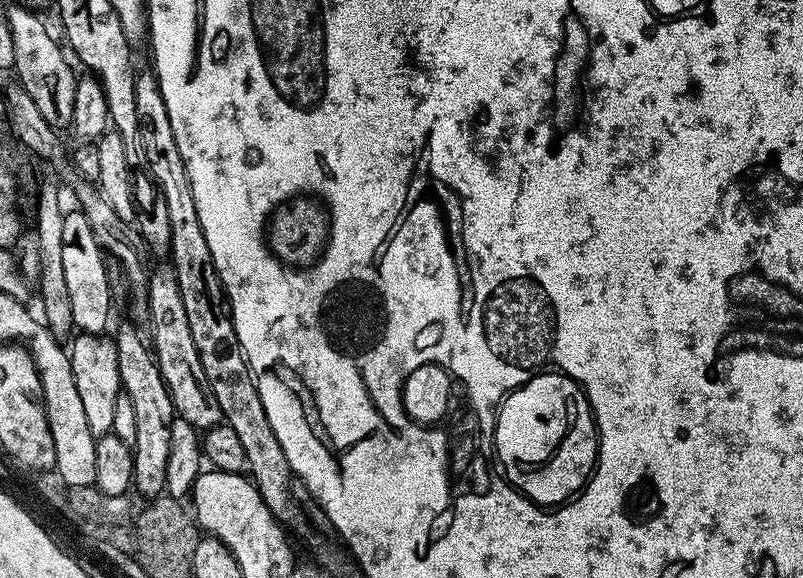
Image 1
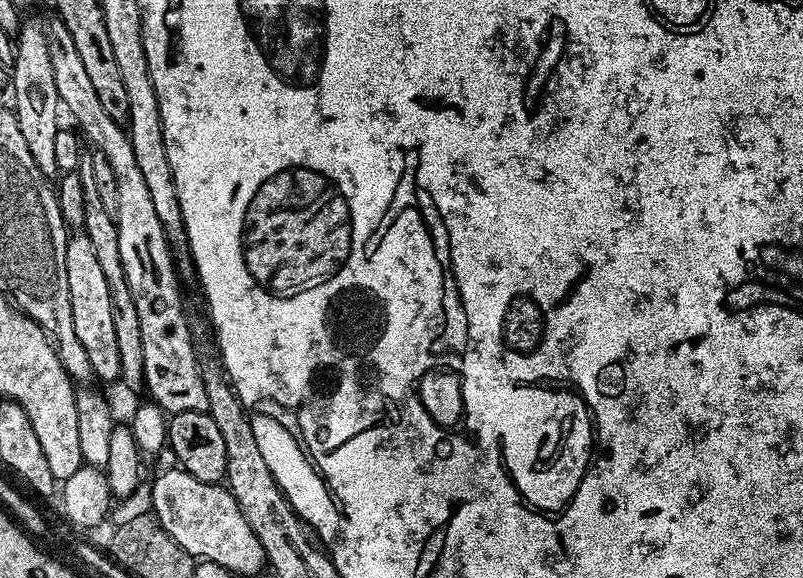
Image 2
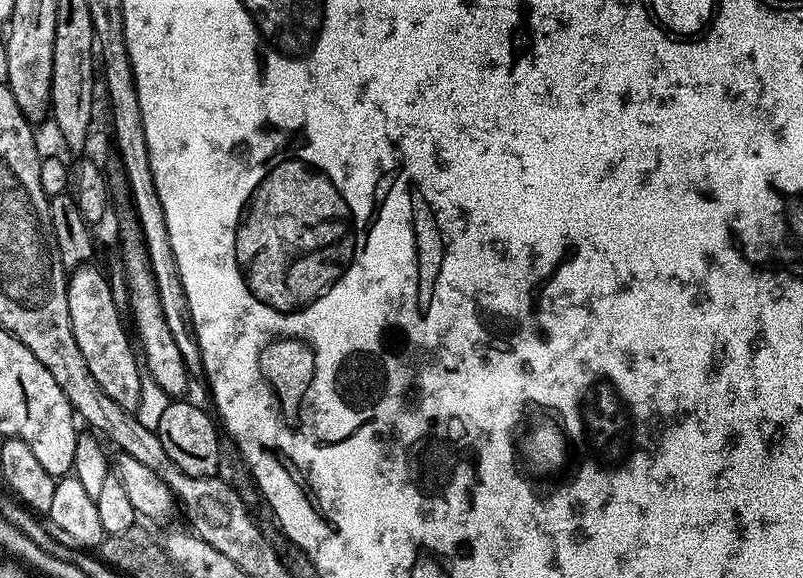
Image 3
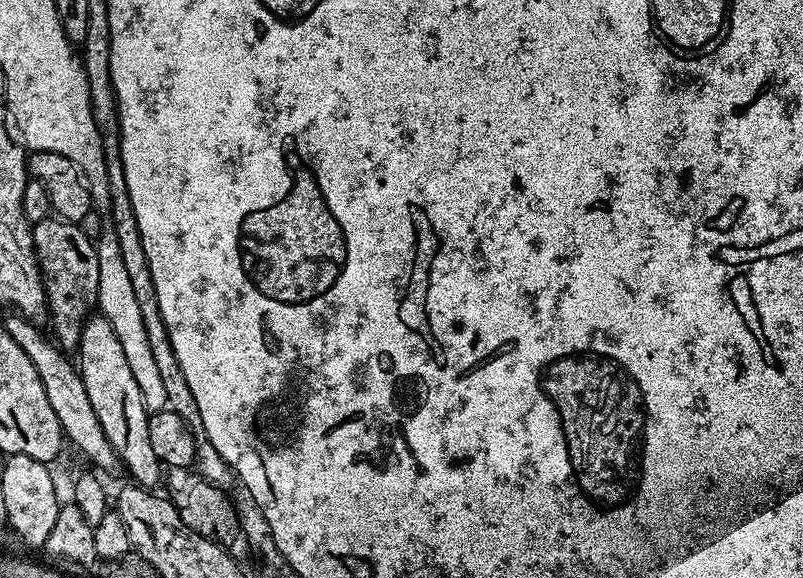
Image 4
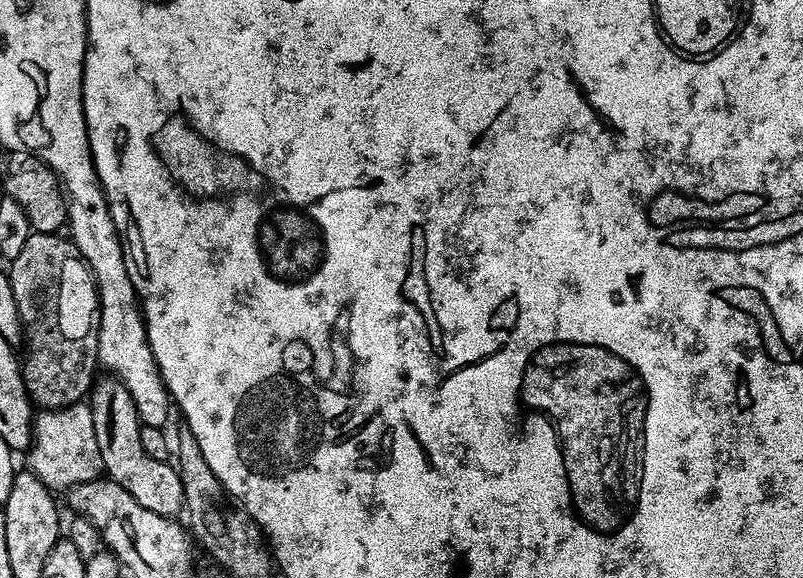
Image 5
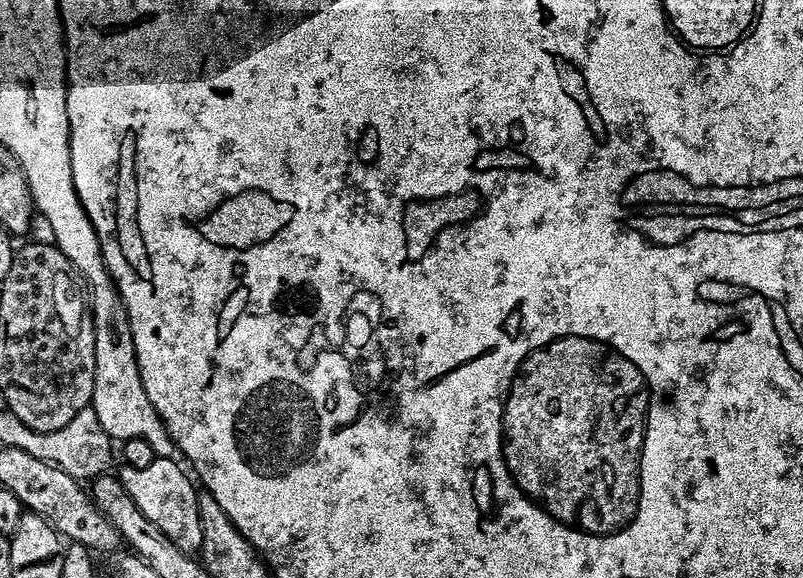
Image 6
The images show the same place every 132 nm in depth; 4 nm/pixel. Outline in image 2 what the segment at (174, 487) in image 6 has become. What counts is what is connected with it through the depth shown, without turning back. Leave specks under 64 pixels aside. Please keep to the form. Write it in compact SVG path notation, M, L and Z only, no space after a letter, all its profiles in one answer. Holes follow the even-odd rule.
M83 230L69 235L66 246L66 282L70 282L70 310L74 314L74 334L78 334L78 342L82 342L82 347L86 350L86 355L90 357L92 375L100 380L120 380L122 370L122 354L118 354L118 342L114 338L114 310L110 302L110 286L106 286L106 274L102 274L102 269L94 251L94 245Z

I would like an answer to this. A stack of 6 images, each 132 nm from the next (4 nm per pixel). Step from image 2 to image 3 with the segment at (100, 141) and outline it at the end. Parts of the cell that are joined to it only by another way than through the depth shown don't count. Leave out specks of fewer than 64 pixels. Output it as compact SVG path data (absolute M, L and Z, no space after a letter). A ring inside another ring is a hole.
M130 222L120 232L120 256L124 259L124 276L128 279L128 304L132 307L132 318L136 322L140 342L144 346L142 360L147 373L152 380L158 382L158 386L162 386L162 390L166 390L170 398L183 397L190 383L188 367L186 362L182 362L182 354L178 350L178 342L174 342L174 334L170 334L170 326L166 326L156 279L152 273L150 254L144 245L144 236L135 223Z

